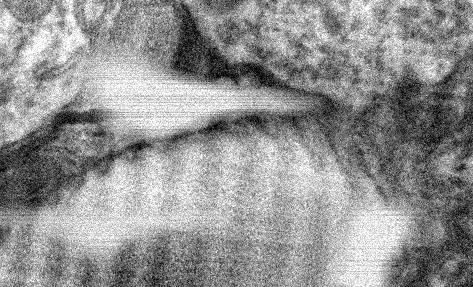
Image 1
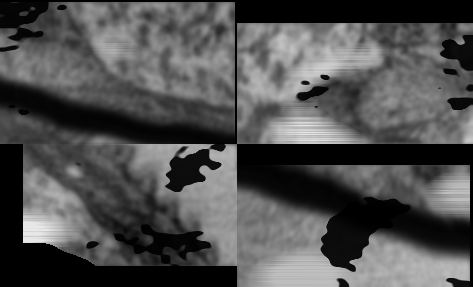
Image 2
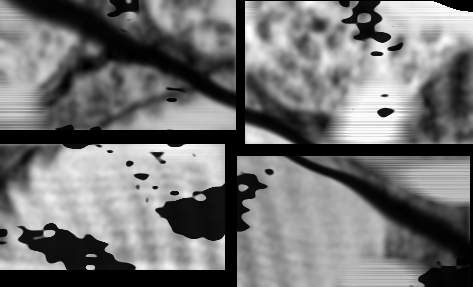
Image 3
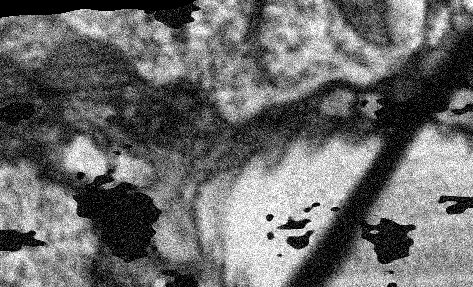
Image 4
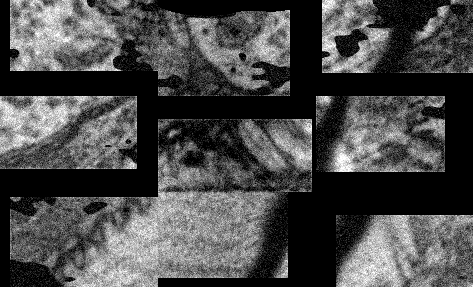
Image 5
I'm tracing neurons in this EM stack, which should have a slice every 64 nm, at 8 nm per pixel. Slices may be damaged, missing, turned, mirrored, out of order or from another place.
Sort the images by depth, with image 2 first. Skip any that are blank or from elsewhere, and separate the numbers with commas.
2, 3, 5, 1, 4

